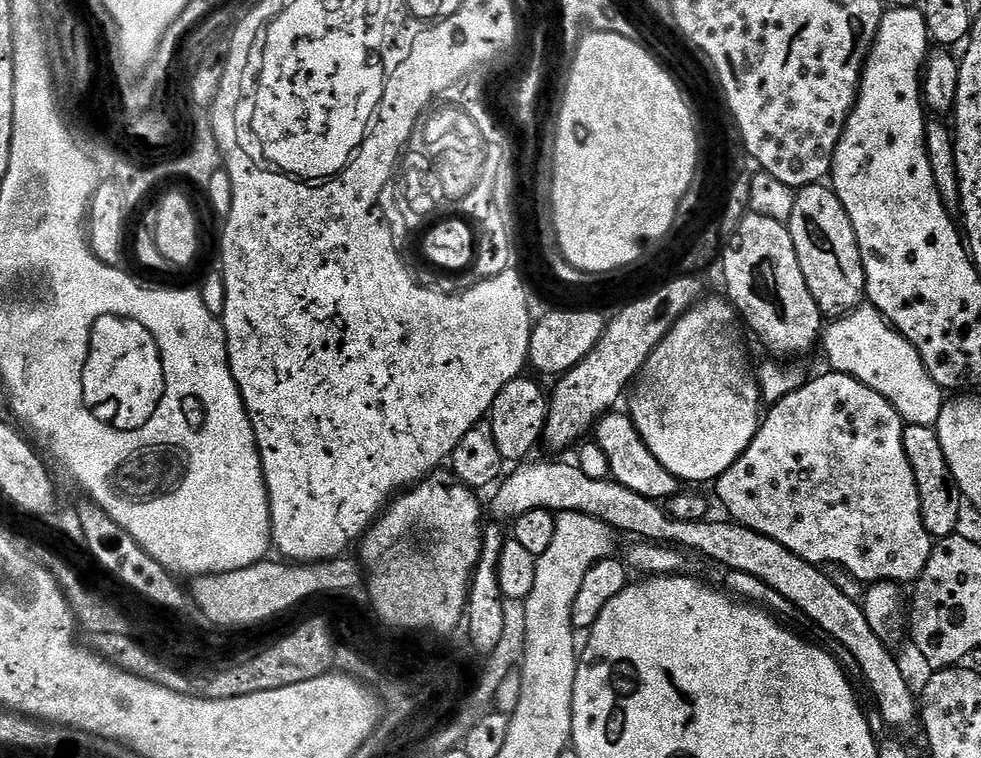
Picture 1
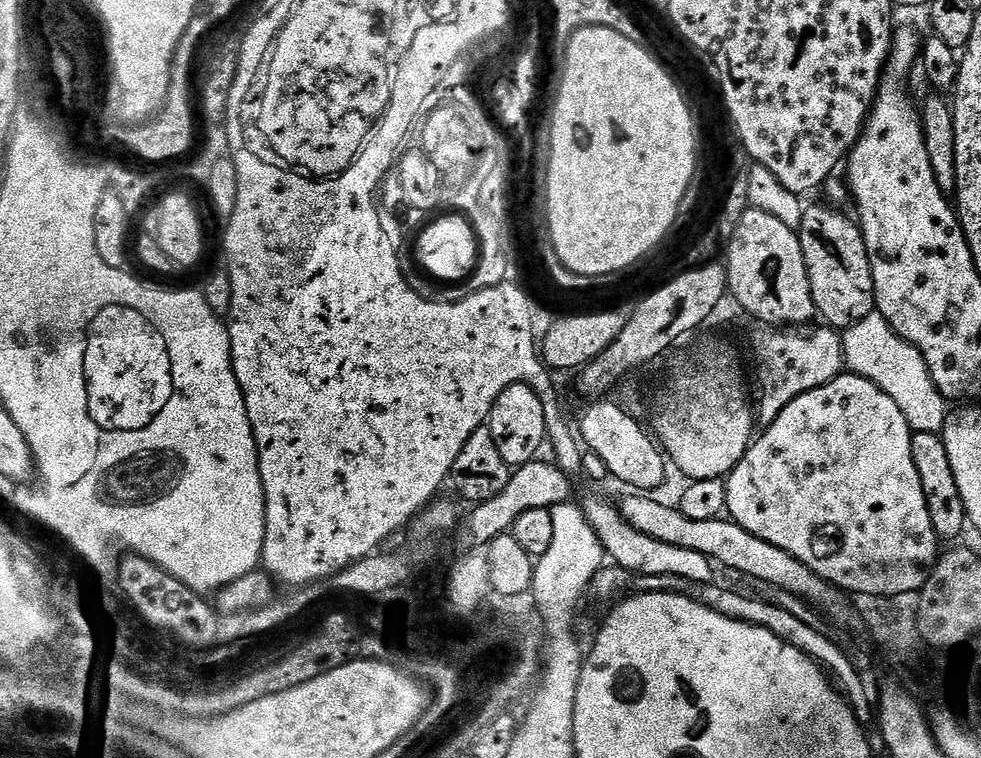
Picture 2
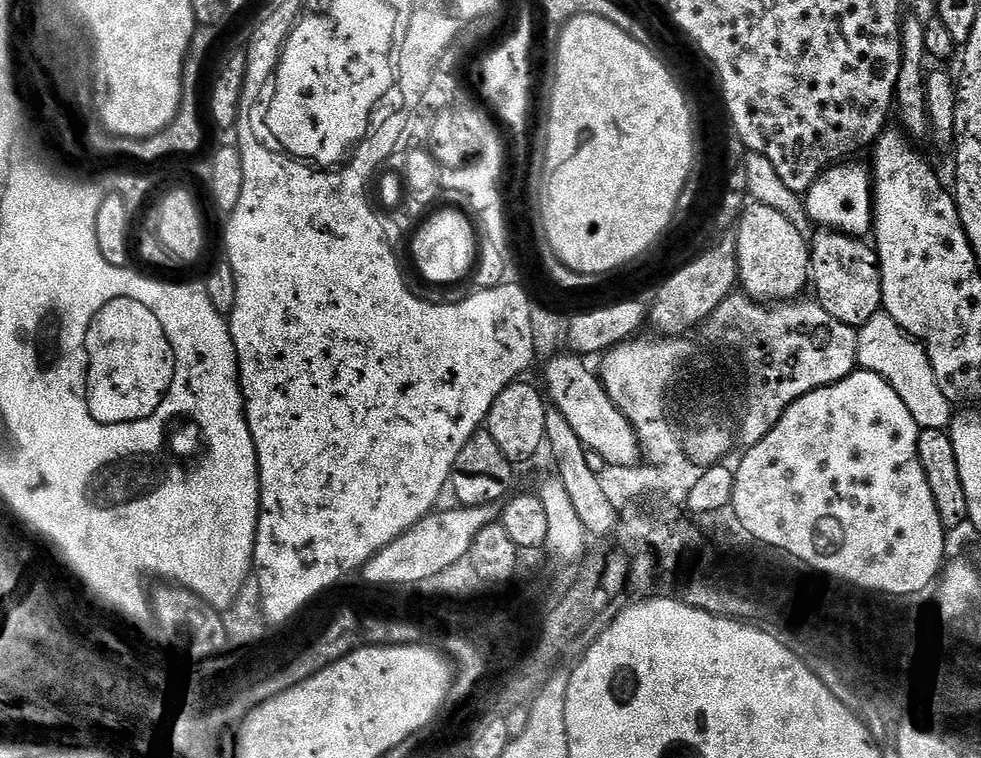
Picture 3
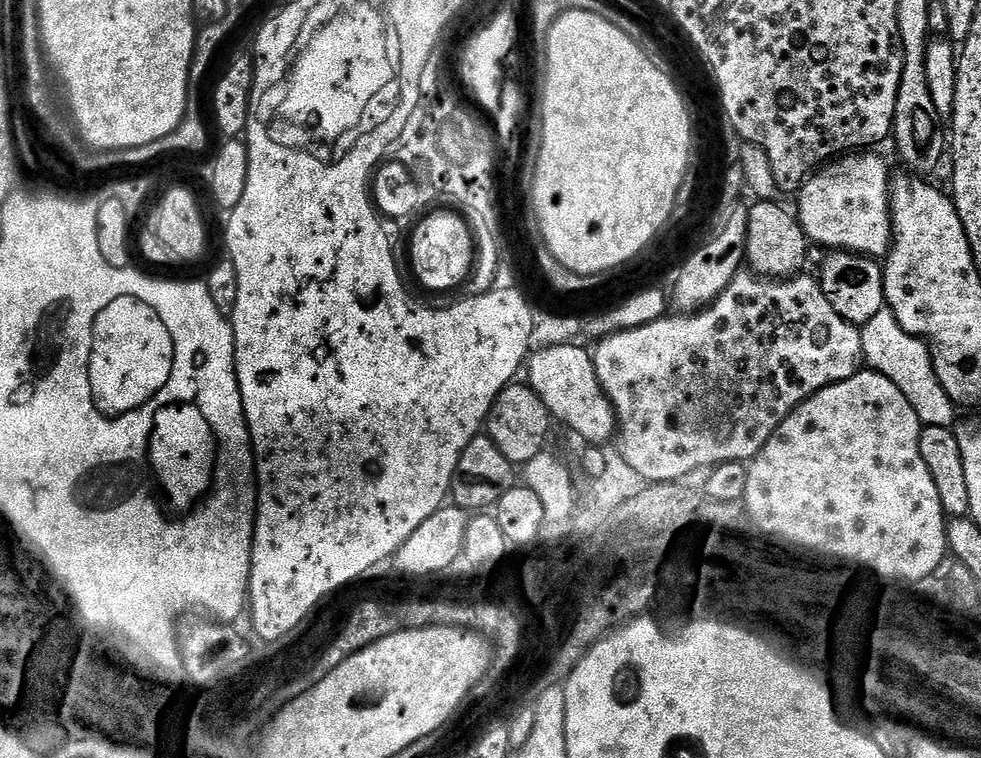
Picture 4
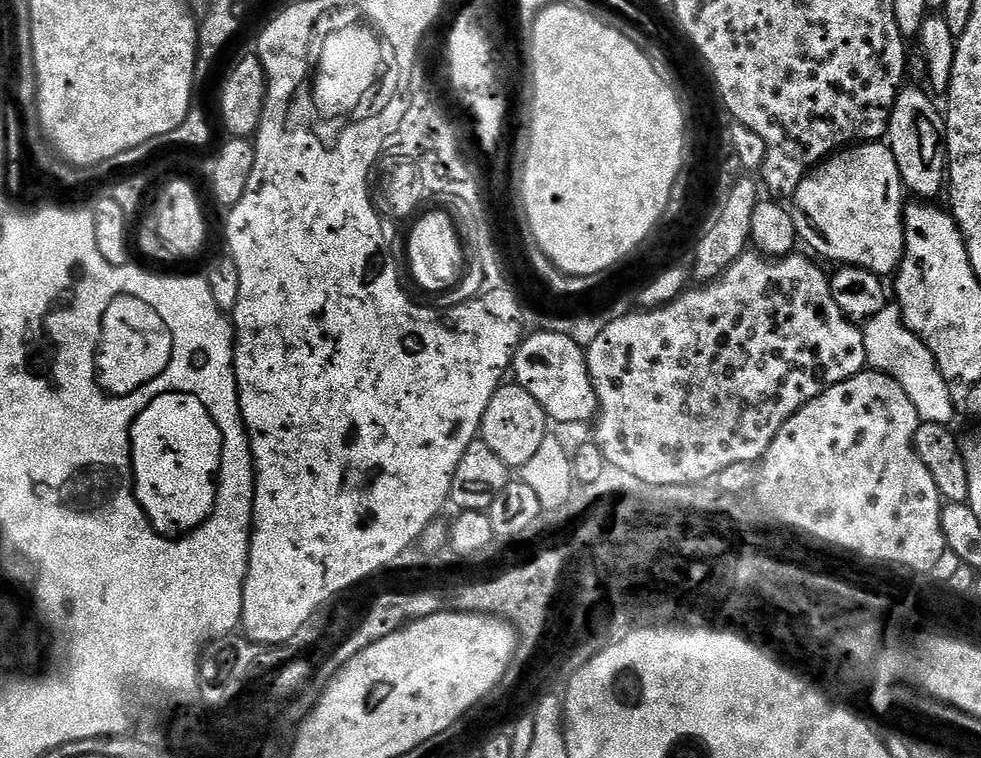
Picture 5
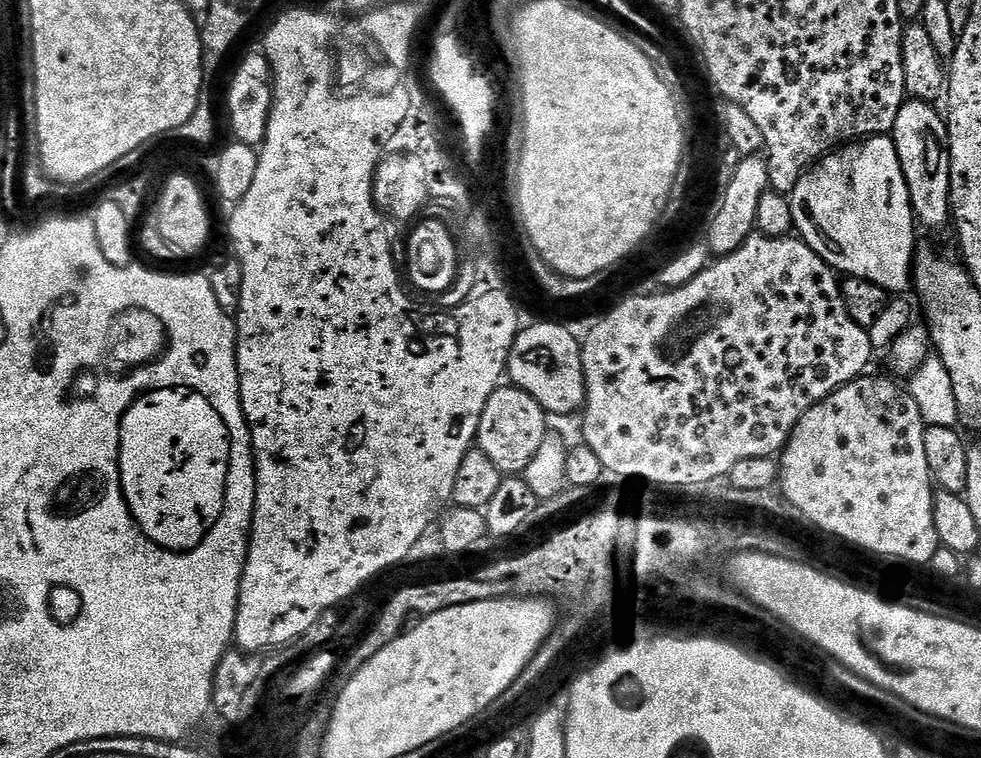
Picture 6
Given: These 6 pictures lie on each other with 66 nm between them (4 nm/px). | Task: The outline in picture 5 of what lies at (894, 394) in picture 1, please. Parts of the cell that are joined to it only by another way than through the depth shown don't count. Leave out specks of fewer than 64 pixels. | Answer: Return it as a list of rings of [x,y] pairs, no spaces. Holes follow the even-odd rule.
[[[886,306],[874,314],[863,325],[864,345],[866,346],[867,367],[884,372],[902,390],[906,390],[906,398],[914,402],[914,410],[921,421],[935,424],[951,425],[952,419],[958,416],[956,404],[950,398],[950,386],[947,378],[942,374],[934,354],[917,338],[910,329],[904,327],[900,319],[900,310],[896,306]]]

